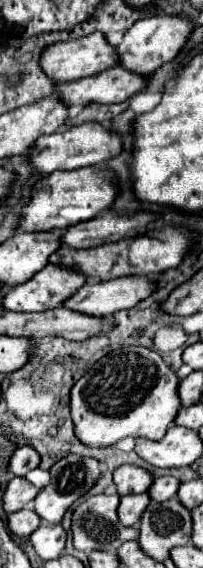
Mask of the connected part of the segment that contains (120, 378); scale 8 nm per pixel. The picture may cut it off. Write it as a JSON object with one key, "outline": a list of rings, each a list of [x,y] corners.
{"outline":[[[127,346],[109,352],[99,362],[93,364],[93,368],[81,378],[73,390],[71,390],[71,416],[75,422],[77,438],[85,442],[87,446],[111,446],[119,442],[121,438],[133,436],[133,438],[149,438],[159,440],[165,436],[167,428],[175,422],[177,412],[181,408],[179,398],[179,376],[175,370],[159,356],[159,352],[149,350],[145,346]]]}

